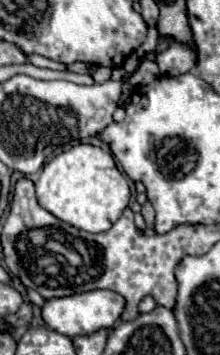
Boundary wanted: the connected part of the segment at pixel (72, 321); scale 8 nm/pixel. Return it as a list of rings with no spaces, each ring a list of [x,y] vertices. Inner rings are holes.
[[[90,290],[82,294],[46,300],[42,306],[42,318],[50,330],[74,338],[78,334],[92,334],[100,328],[112,328],[114,322],[120,318],[122,310],[124,310],[124,298],[120,294],[112,290]]]

